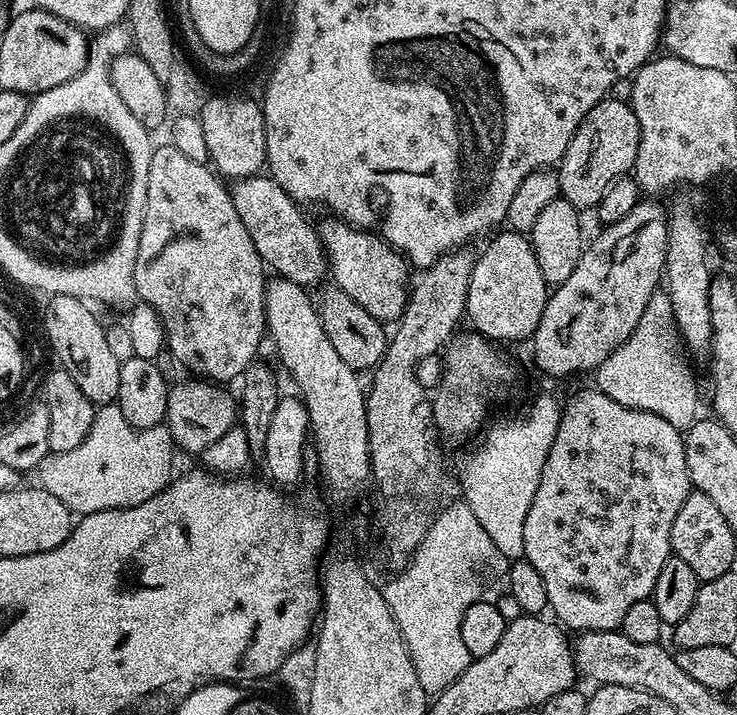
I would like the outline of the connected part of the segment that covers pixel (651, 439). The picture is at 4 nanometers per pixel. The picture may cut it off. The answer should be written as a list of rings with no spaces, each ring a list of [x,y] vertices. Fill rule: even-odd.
[[[595,386],[584,388],[577,396],[570,397],[566,402],[563,401],[558,430],[554,434],[554,446],[550,446],[546,466],[542,466],[542,478],[538,482],[538,490],[534,490],[530,510],[526,513],[526,530],[522,530],[523,559],[528,560],[530,566],[538,570],[538,574],[542,574],[542,582],[546,582],[548,608],[553,612],[551,615],[565,629],[573,628],[573,633],[576,634],[617,631],[622,618],[626,618],[626,610],[630,610],[634,602],[642,602],[651,597],[654,582],[658,582],[658,574],[662,571],[662,566],[666,566],[669,556],[672,555],[670,530],[674,527],[674,517],[678,515],[678,510],[682,510],[682,502],[686,502],[688,493],[691,491],[693,491],[692,479],[686,470],[686,450],[681,429],[670,426],[666,418],[658,418],[658,414],[650,414],[646,410],[618,406],[618,402],[602,394]]]

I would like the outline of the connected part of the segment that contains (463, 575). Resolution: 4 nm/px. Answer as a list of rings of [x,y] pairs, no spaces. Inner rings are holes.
[[[463,502],[448,504],[437,516],[431,517],[428,533],[416,547],[411,560],[395,573],[396,576],[382,591],[390,606],[390,614],[394,614],[394,622],[398,622],[398,630],[406,642],[406,650],[410,654],[410,662],[414,662],[414,674],[418,674],[418,682],[422,682],[422,690],[435,694],[446,690],[450,682],[454,682],[470,666],[474,657],[466,645],[462,643],[462,614],[470,610],[475,600],[481,599],[480,572],[498,553],[494,542],[490,542],[490,534],[482,530],[482,522],[474,518],[474,510]]]

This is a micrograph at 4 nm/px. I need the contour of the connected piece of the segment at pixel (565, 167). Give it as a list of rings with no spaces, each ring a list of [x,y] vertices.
[[[609,98],[599,100],[594,110],[582,118],[558,165],[561,197],[581,210],[595,209],[608,187],[617,178],[629,175],[635,169],[639,141],[640,127],[631,103]]]

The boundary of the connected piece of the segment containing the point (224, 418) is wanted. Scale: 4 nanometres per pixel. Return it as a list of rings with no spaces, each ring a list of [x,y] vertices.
[[[188,378],[185,384],[173,383],[168,390],[166,414],[164,415],[166,427],[172,435],[172,443],[177,449],[184,452],[199,454],[206,450],[226,430],[230,430],[238,420],[238,400],[235,395],[227,392],[227,387],[216,382],[209,382],[203,378]]]

